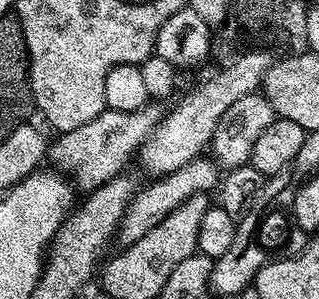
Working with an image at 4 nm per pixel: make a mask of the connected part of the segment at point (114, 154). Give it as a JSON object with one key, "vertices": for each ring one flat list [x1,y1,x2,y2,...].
{"vertices":[[147,104,136,112,116,112,105,110,96,116,96,120,88,120,88,124,80,124,80,128,61,131,58,138,49,143,48,162,59,171,74,170,73,181,78,181,77,189,89,192,100,188,108,180,119,177,126,164,137,155,138,150,148,140,148,136,164,117,161,105]]}

